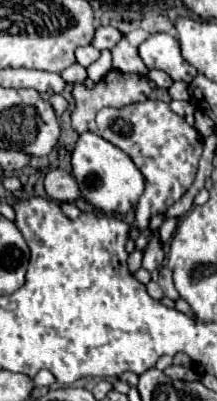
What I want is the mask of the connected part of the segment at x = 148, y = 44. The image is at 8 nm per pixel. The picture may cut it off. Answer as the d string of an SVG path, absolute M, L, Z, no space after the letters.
M153 33L139 45L139 55L149 69L161 69L171 75L173 81L191 83L197 69L181 57L179 41L167 33Z

